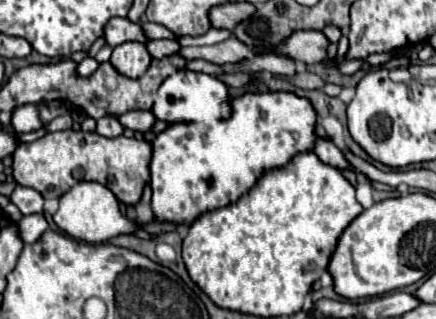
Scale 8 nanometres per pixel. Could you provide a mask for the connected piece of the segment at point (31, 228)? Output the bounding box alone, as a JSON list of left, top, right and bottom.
[18,213,48,243]

